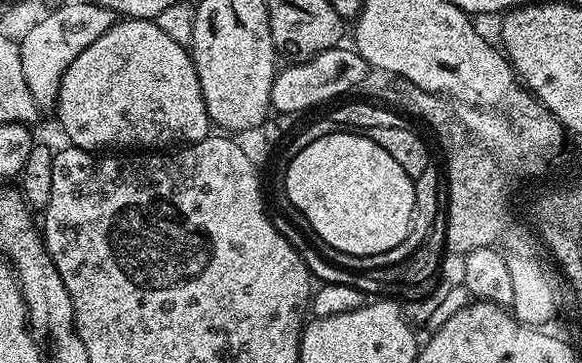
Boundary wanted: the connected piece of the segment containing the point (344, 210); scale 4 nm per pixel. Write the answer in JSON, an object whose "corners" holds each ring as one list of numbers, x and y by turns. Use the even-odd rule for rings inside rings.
{"corners":[[332,132,336,134,320,134,316,137,312,144,302,148,302,152,298,152,292,160,289,161,288,169,283,171,284,190,288,193,287,205,298,212,302,212,306,219,309,220,311,228,316,233,316,238,323,243,324,246,330,248,338,248,338,252,343,254,357,254,359,258,369,256,382,256,387,250,395,250,397,246,401,246,408,239,408,230,412,226,412,213,414,212,414,179,402,170,401,165,390,156,390,152,385,148,380,148,378,144,374,144,372,140,363,138,360,135,347,132]]}

